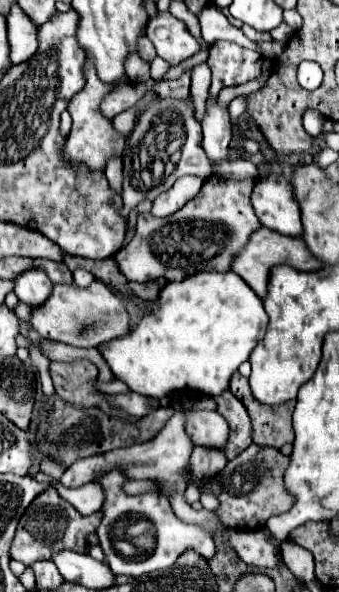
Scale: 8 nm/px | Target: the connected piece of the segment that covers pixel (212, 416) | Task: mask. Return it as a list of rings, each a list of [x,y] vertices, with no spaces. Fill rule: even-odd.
[[[184,411],[186,433],[194,445],[224,449],[228,439],[228,423],[218,411]]]

